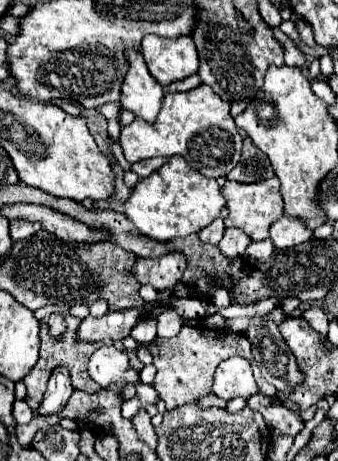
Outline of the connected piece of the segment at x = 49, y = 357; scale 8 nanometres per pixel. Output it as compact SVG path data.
M50 306L38 308L38 310L34 312L34 316L36 316L38 322L40 322L40 358L38 358L38 362L36 362L36 366L34 366L34 370L32 370L32 374L28 374L28 376L24 378L24 384L26 384L26 390L28 390L28 392L26 392L26 402L28 402L28 406L30 406L32 410L36 410L36 408L40 406L42 394L44 394L44 390L46 390L46 382L48 382L52 370L56 370L56 368L68 368L68 370L70 370L70 378L72 378L72 388L74 388L74 390L82 390L82 392L88 392L88 394L100 392L102 388L88 376L88 368L86 368L86 366L88 366L90 354L92 354L94 350L98 350L98 348L102 346L102 342L84 342L84 340L80 340L80 338L78 338L78 324L80 324L80 320L78 320L78 322L72 322L74 316L68 316L68 332L66 332L66 336L64 336L60 342L56 342L56 340L48 334Z

